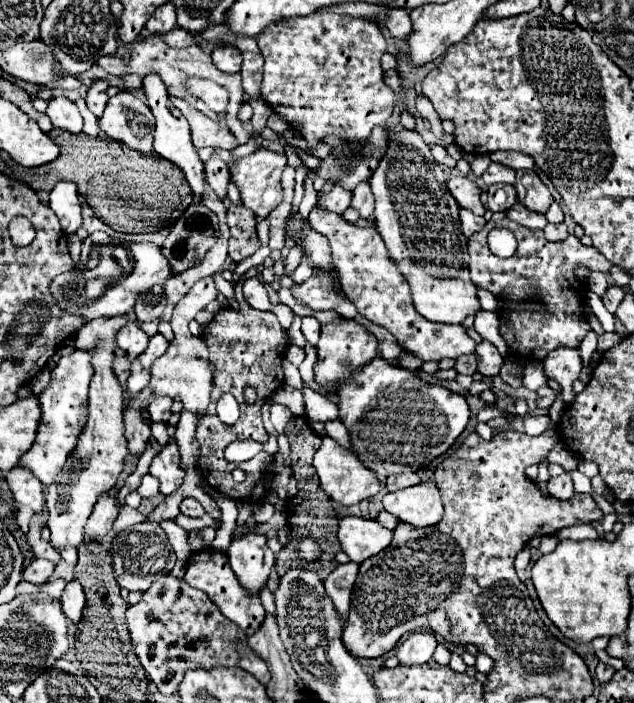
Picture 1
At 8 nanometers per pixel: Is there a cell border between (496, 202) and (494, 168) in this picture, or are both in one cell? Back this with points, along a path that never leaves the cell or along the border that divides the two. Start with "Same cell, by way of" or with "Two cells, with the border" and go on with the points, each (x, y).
Two cells, with the border (486, 188), (488, 186), (496, 184), (514, 185)

